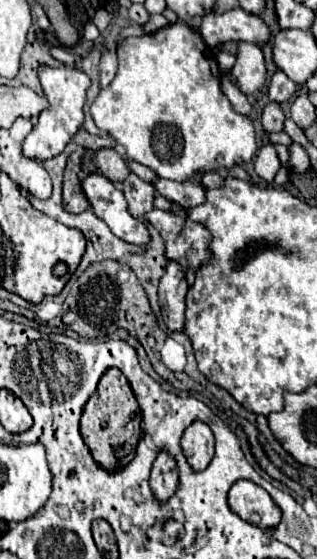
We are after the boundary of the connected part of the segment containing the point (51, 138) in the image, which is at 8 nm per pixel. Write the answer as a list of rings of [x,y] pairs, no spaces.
[[[39,67],[39,81],[43,87],[43,93],[51,107],[47,111],[41,111],[39,123],[33,127],[33,131],[25,137],[23,143],[23,155],[37,161],[47,161],[55,155],[59,155],[65,145],[71,141],[71,137],[79,131],[83,125],[83,105],[85,105],[85,91],[91,85],[89,77],[81,69],[67,69],[67,67]]]

